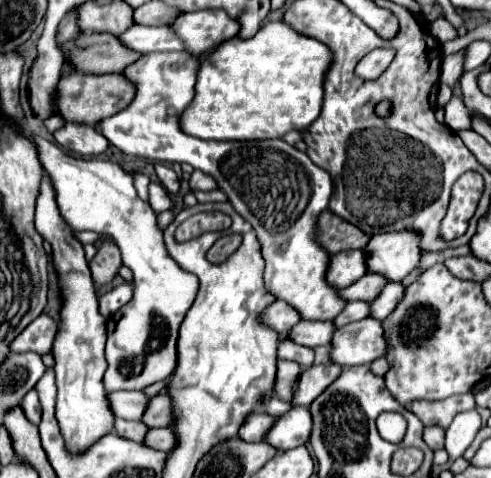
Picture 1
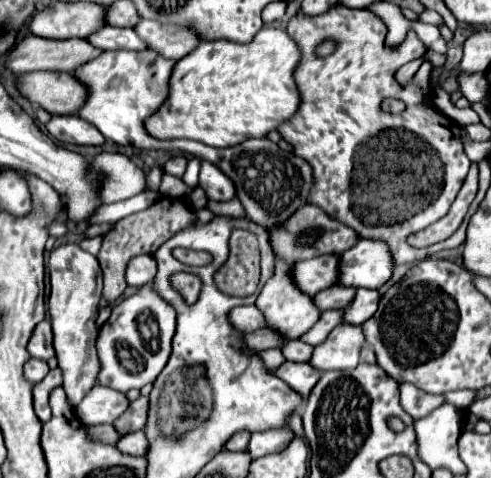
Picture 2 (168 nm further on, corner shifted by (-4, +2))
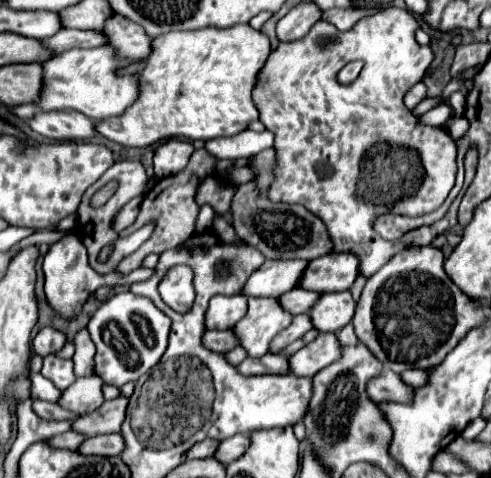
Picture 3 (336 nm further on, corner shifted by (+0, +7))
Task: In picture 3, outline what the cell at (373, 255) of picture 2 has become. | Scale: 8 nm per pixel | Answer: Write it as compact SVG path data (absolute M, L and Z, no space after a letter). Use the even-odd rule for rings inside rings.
M330 252L326 256L320 256L308 264L308 272L304 272L304 280L300 282L302 288L314 290L314 292L342 292L352 288L354 280L360 276L360 260L352 252Z

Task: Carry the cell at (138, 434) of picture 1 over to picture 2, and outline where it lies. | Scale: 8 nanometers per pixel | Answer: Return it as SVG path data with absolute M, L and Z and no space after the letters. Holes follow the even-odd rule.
M92 425L92 427L88 427L88 437L92 437L94 441L110 443L110 445L120 439L120 435L116 433L116 429L112 425Z

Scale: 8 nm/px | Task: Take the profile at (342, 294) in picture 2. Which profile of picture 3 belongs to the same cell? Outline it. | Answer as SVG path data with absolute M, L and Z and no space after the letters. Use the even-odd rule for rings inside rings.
M294 288L292 292L286 292L284 296L280 296L280 304L284 304L284 308L288 308L292 314L304 314L314 308L314 304L320 300L320 296L322 294L312 292L312 290Z

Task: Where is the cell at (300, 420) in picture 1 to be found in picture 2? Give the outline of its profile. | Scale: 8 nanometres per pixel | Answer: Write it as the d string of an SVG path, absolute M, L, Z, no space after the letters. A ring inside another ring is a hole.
M270 429L270 431L260 431L260 433L252 433L250 441L248 441L248 453L252 459L264 457L268 453L278 453L282 451L288 441L294 437L294 433L290 429Z

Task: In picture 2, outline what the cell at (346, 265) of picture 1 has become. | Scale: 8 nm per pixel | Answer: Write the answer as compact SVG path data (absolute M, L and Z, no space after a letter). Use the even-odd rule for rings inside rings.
M324 255L294 263L292 277L296 277L296 285L300 285L302 293L316 295L320 289L326 289L338 281L338 261L338 255Z

